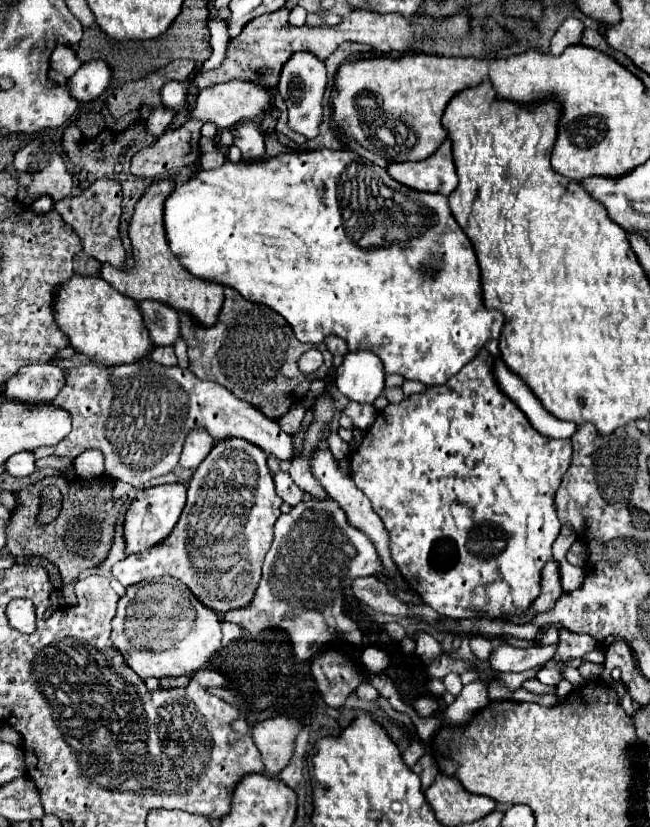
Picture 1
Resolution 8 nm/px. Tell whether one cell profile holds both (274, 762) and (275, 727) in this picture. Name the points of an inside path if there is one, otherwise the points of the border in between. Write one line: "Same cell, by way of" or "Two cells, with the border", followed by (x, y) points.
Same cell, by way of (282, 746)

